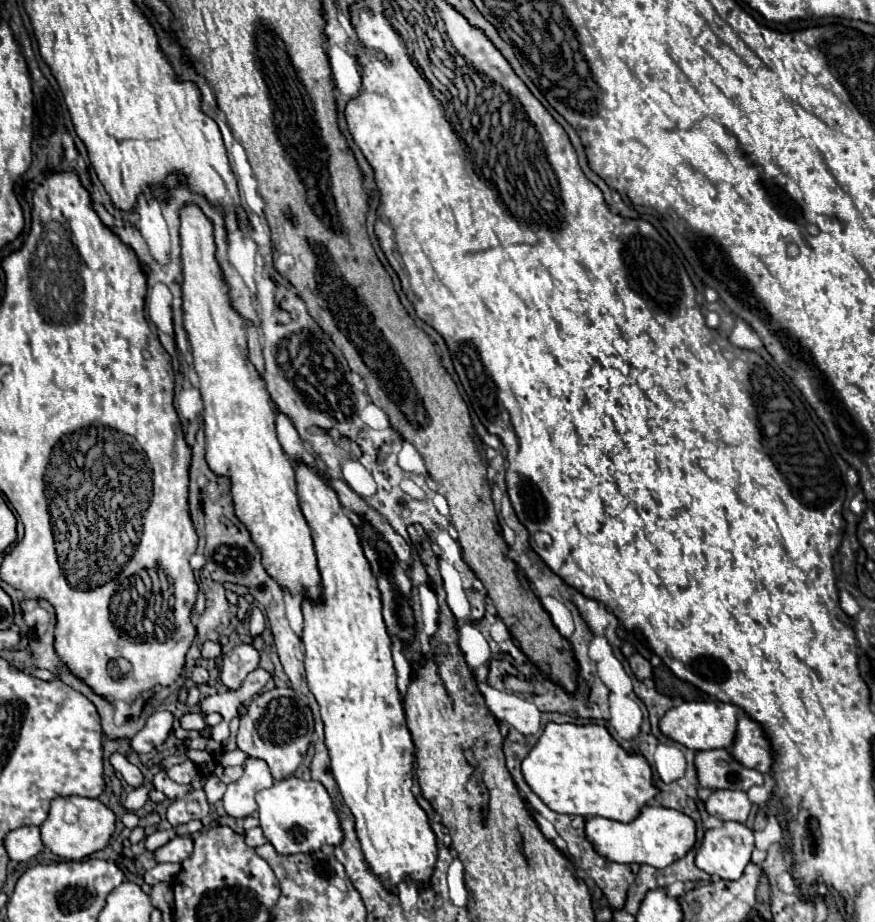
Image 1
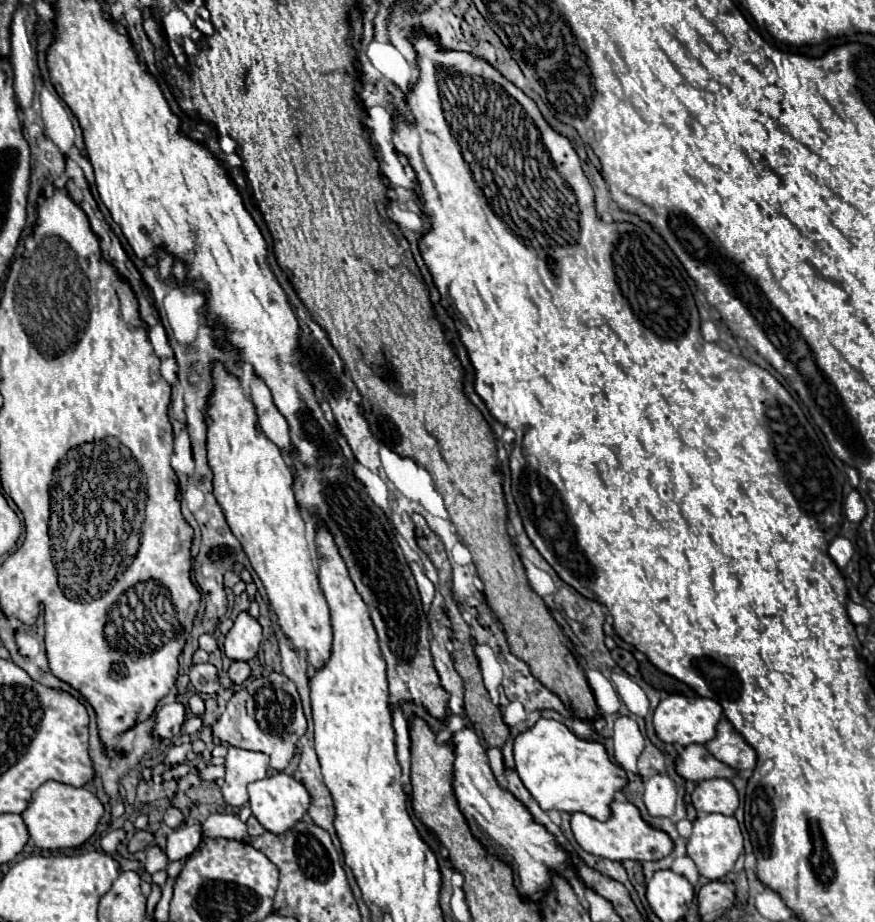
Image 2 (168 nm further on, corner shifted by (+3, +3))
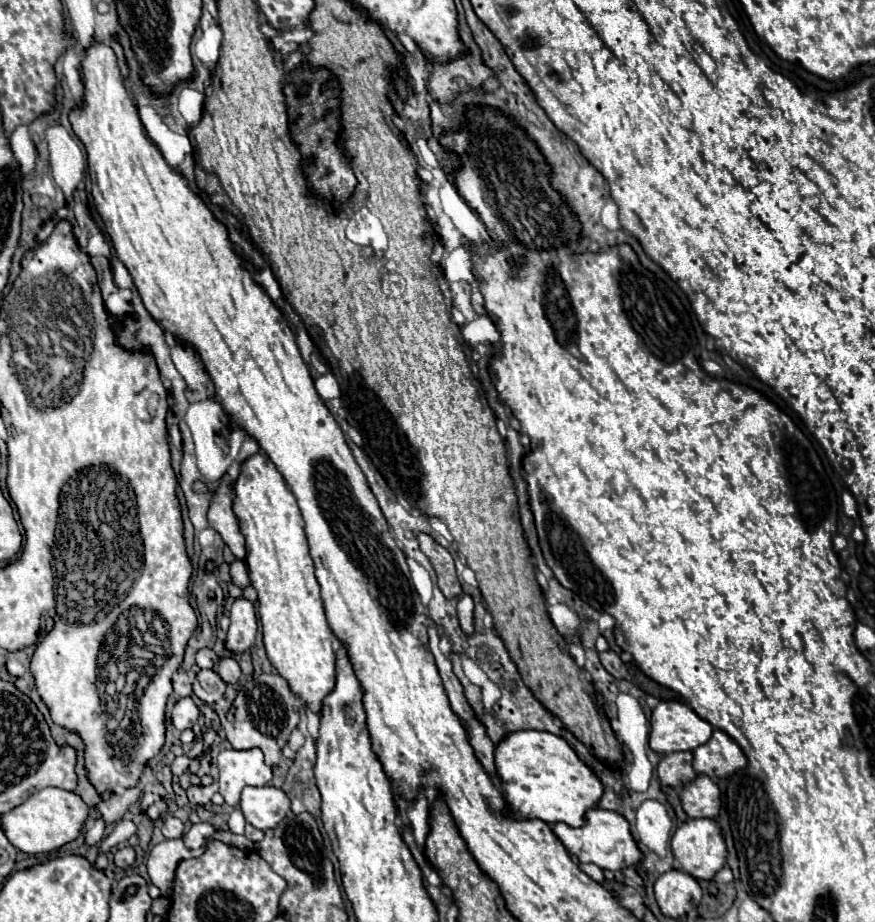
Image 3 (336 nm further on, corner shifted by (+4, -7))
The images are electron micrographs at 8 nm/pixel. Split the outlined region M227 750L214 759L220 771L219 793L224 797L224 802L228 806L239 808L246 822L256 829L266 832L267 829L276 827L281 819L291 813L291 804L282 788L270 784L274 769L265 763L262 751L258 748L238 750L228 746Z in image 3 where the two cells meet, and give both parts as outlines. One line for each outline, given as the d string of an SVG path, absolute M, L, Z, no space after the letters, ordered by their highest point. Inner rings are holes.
M228 746L227 750L214 759L220 771L219 793L228 806L239 808L242 788L272 783L274 769L265 763L258 748L238 750Z
M247 785L242 788L239 809L246 822L266 832L291 813L291 804L282 788Z

